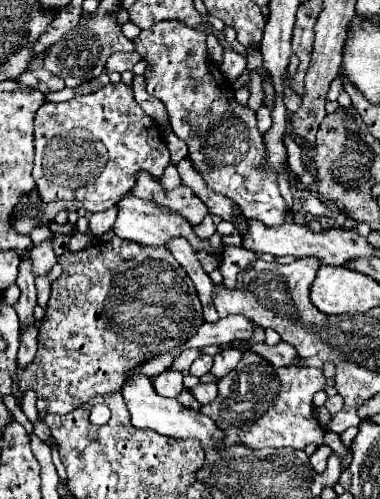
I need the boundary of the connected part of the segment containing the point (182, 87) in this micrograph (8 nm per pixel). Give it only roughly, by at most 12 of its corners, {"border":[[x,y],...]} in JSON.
{"border":[[164,20],[132,42],[188,160],[246,218],[284,224],[256,112]]}

